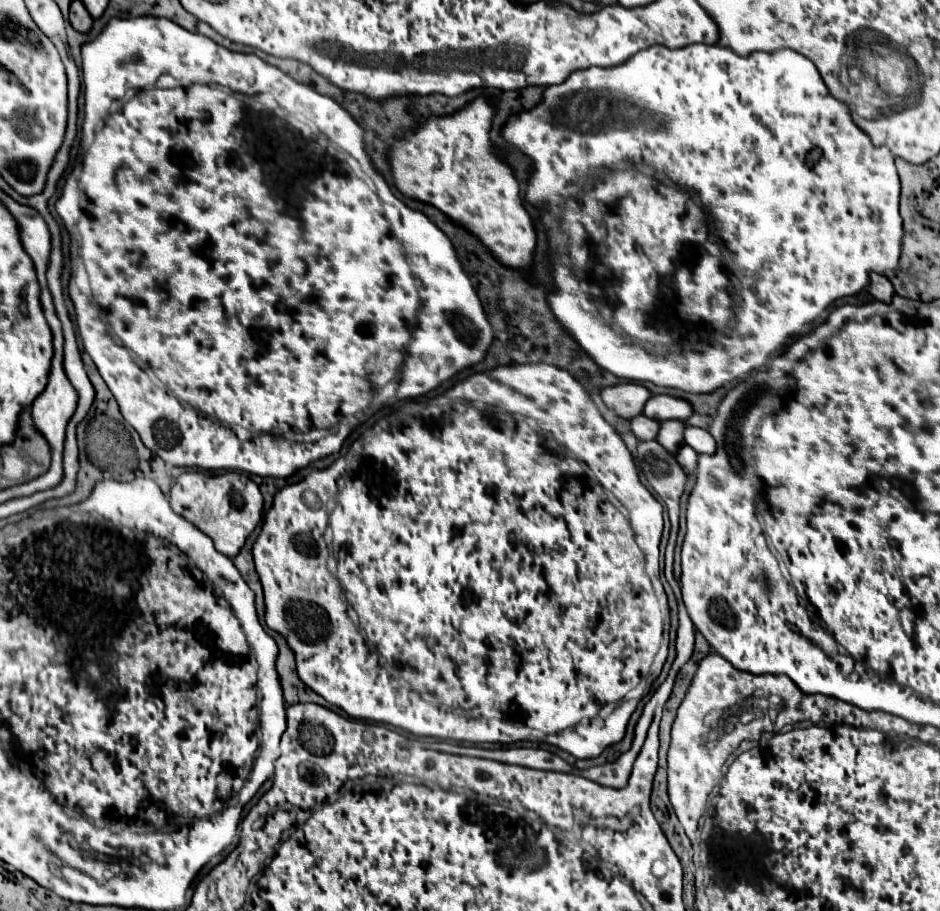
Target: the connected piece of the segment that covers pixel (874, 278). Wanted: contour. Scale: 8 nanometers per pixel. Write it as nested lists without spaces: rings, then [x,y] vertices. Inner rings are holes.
[[[875,272],[869,274],[869,292],[871,292],[873,298],[877,298],[881,302],[891,302],[891,298],[895,294],[891,282],[885,276],[875,274]]]

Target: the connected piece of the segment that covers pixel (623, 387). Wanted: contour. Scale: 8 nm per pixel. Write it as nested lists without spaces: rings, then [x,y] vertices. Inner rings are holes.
[[[615,384],[603,388],[601,398],[621,418],[631,420],[643,412],[643,406],[651,398],[651,392],[641,384]]]

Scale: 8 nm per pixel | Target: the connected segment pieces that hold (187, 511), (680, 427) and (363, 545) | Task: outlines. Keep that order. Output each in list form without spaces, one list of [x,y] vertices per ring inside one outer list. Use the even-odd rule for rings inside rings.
[[[185,472],[175,480],[169,504],[173,512],[177,512],[193,526],[197,526],[201,532],[211,536],[215,548],[229,558],[239,554],[245,540],[259,524],[263,512],[263,496],[259,492],[259,486],[243,472],[225,472],[225,474]]]
[[[667,420],[661,422],[661,430],[657,436],[657,442],[671,454],[677,454],[677,450],[683,446],[683,430],[685,430],[685,422],[677,422],[677,420]]]
[[[517,364],[517,366],[501,366],[501,368],[493,368],[493,370],[489,370],[489,371],[486,371],[486,372],[484,372],[484,373],[475,373],[475,374],[473,374],[473,375],[471,375],[471,376],[469,376],[469,377],[468,377],[468,378],[466,378],[466,379],[464,379],[464,380],[461,380],[461,381],[457,381],[457,382],[456,382],[456,383],[455,383],[455,384],[454,384],[454,386],[453,386],[453,387],[452,387],[452,388],[451,388],[451,389],[450,389],[450,390],[449,390],[449,396],[450,396],[450,398],[451,398],[451,399],[453,399],[453,400],[456,400],[456,398],[457,398],[457,399],[467,399],[467,400],[469,400],[469,401],[475,401],[475,402],[477,402],[477,401],[478,401],[478,402],[483,402],[483,403],[485,403],[485,404],[486,404],[486,405],[488,405],[488,406],[492,406],[492,407],[497,407],[497,408],[503,408],[503,409],[505,409],[505,410],[507,410],[507,411],[508,411],[508,412],[510,412],[510,413],[512,413],[512,414],[514,414],[514,415],[522,415],[522,416],[527,416],[527,417],[531,417],[531,418],[534,418],[534,419],[536,419],[536,420],[537,420],[537,422],[539,422],[539,424],[526,424],[526,423],[525,423],[525,422],[516,422],[516,421],[514,421],[514,424],[505,424],[505,420],[511,420],[511,418],[509,418],[509,416],[507,416],[507,414],[493,414],[493,420],[489,420],[489,414],[487,414],[487,412],[485,412],[485,417],[483,417],[483,416],[482,416],[482,417],[480,417],[480,416],[481,416],[481,412],[475,412],[475,409],[474,409],[474,408],[473,408],[473,404],[463,404],[463,403],[460,403],[460,404],[454,404],[454,405],[451,405],[451,406],[448,406],[448,405],[445,405],[445,406],[438,406],[438,405],[436,405],[436,404],[429,404],[429,405],[431,405],[431,406],[428,406],[428,407],[429,407],[429,408],[432,408],[432,410],[428,410],[428,413],[429,413],[429,415],[430,415],[430,416],[421,416],[421,402],[417,402],[417,404],[407,404],[407,406],[405,406],[405,408],[401,408],[401,410],[397,410],[397,412],[395,412],[395,414],[393,414],[393,416],[389,416],[389,428],[387,428],[387,430],[381,430],[381,432],[379,432],[379,434],[377,434],[377,436],[373,436],[373,438],[371,438],[371,440],[369,440],[369,442],[365,442],[365,444],[363,444],[363,454],[361,454],[361,456],[363,456],[363,458],[361,458],[361,464],[355,464],[355,462],[351,462],[351,468],[349,468],[349,470],[347,470],[347,474],[345,474],[345,486],[343,486],[343,488],[341,488],[341,490],[339,490],[339,489],[338,489],[338,491],[337,491],[337,492],[336,492],[336,494],[335,494],[335,495],[334,495],[334,497],[333,497],[333,498],[330,498],[330,499],[329,499],[329,496],[331,496],[331,494],[333,494],[333,492],[335,492],[335,466],[331,466],[331,468],[325,468],[325,470],[317,470],[317,468],[313,468],[313,470],[311,470],[311,472],[309,472],[309,474],[307,474],[307,476],[305,476],[305,478],[303,478],[303,480],[301,480],[301,482],[295,482],[295,484],[287,484],[287,486],[283,486],[283,488],[281,488],[281,490],[279,490],[279,492],[277,492],[277,494],[275,494],[275,498],[273,498],[273,506],[271,506],[271,508],[269,508],[269,510],[267,510],[267,512],[265,512],[265,514],[277,514],[277,520],[269,520],[269,522],[265,522],[265,516],[263,516],[263,526],[261,526],[261,534],[259,534],[259,536],[257,536],[257,540],[255,540],[255,542],[253,542],[253,562],[255,562],[255,570],[257,570],[257,574],[259,574],[259,580],[261,580],[261,584],[263,584],[263,596],[265,596],[265,624],[267,624],[267,626],[269,626],[269,628],[271,628],[271,630],[275,630],[275,632],[279,632],[279,634],[281,634],[281,636],[283,636],[283,638],[285,638],[285,640],[287,640],[287,646],[289,646],[289,648],[291,648],[291,650],[293,650],[293,654],[295,654],[295,664],[297,664],[297,676],[299,676],[299,678],[301,678],[301,682],[305,682],[305,684],[307,684],[307,686],[309,686],[309,688],[311,688],[311,690],[315,690],[315,692],[317,692],[317,694],[319,694],[319,696],[323,696],[323,698],[325,698],[325,700],[327,700],[327,702],[329,702],[329,704],[333,704],[333,706],[339,706],[339,708],[343,708],[343,710],[345,710],[345,712],[347,712],[347,714],[351,714],[351,718],[361,718],[361,720],[377,720],[377,722],[385,722],[385,724],[391,724],[391,726],[399,726],[399,728],[403,728],[403,730],[407,730],[407,732],[411,732],[411,734],[417,734],[417,736],[431,736],[431,738],[443,738],[443,740],[459,740],[459,742],[473,742],[473,744],[481,744],[481,742],[501,742],[501,744],[511,744],[511,742],[519,742],[519,740],[526,740],[526,741],[531,741],[531,742],[537,742],[537,743],[546,743],[546,742],[547,742],[547,744],[553,744],[553,746],[557,746],[557,748],[561,748],[561,750],[565,750],[565,752],[569,752],[569,754],[573,754],[573,756],[575,756],[575,758],[581,758],[581,760],[583,760],[583,758],[597,758],[597,756],[599,756],[599,754],[601,754],[601,752],[603,752],[603,750],[605,750],[605,748],[607,748],[607,746],[611,746],[611,744],[617,744],[617,742],[621,742],[621,740],[623,740],[623,736],[625,736],[625,728],[627,728],[627,722],[629,722],[629,716],[631,716],[631,714],[633,714],[633,710],[635,710],[635,706],[637,706],[637,700],[625,700],[625,702],[621,702],[621,701],[619,701],[619,700],[623,700],[623,698],[625,698],[625,694],[627,694],[627,692],[629,692],[629,690],[633,690],[633,688],[635,688],[635,686],[637,686],[637,684],[639,684],[639,682],[641,682],[641,678],[645,678],[645,676],[647,676],[647,674],[649,674],[649,668],[651,668],[651,664],[653,664],[653,658],[655,658],[655,654],[657,654],[657,652],[659,652],[659,646],[663,646],[663,642],[665,642],[665,638],[667,638],[667,634],[665,634],[665,628],[667,628],[667,630],[669,630],[669,626],[670,626],[670,618],[669,618],[669,617],[668,617],[668,618],[667,618],[667,612],[669,612],[669,610],[667,610],[667,606],[668,606],[668,597],[667,597],[667,595],[666,595],[666,593],[665,593],[665,590],[663,590],[663,584],[662,584],[662,581],[661,581],[661,579],[660,579],[660,574],[659,574],[659,544],[660,544],[660,540],[661,540],[661,532],[663,532],[663,506],[661,506],[661,504],[659,504],[659,502],[657,502],[657,500],[655,500],[655,498],[653,498],[653,496],[651,496],[651,494],[649,494],[649,492],[647,492],[647,488],[645,488],[645,486],[643,486],[643,484],[641,484],[641,480],[639,480],[639,470],[637,470],[637,466],[635,466],[635,462],[633,462],[633,456],[631,456],[631,452],[629,452],[629,450],[627,450],[627,446],[625,446],[625,442],[623,442],[623,440],[621,440],[621,436],[619,436],[619,434],[617,434],[617,432],[615,432],[615,428],[613,428],[613,426],[611,426],[611,424],[609,424],[609,422],[607,422],[607,420],[605,420],[605,418],[603,418],[603,416],[601,416],[601,412],[599,412],[599,410],[597,410],[597,406],[595,406],[595,404],[593,404],[593,400],[591,400],[591,396],[589,396],[589,392],[587,392],[587,390],[585,390],[585,386],[583,386],[583,384],[581,384],[581,382],[579,382],[579,380],[575,380],[575,378],[573,378],[573,376],[571,376],[571,374],[569,374],[569,372],[565,372],[565,370],[561,370],[561,368],[557,368],[557,366],[549,366],[549,364]],[[552,434],[555,434],[555,438],[557,438],[557,440],[559,440],[559,442],[561,442],[561,444],[563,444],[563,446],[567,446],[567,450],[569,450],[569,452],[571,452],[571,454],[573,454],[573,456],[575,456],[575,458],[579,458],[579,460],[583,460],[583,462],[585,462],[585,464],[587,464],[587,466],[589,466],[589,468],[591,468],[591,470],[593,470],[593,474],[595,474],[595,478],[597,478],[597,480],[599,480],[599,484],[603,484],[603,488],[607,488],[607,490],[611,490],[611,492],[613,492],[613,494],[615,494],[615,496],[617,496],[617,498],[619,498],[619,500],[621,500],[621,502],[623,502],[623,506],[625,506],[625,508],[627,508],[627,510],[629,510],[629,520],[631,520],[631,526],[633,526],[633,532],[635,532],[635,540],[637,540],[637,542],[635,542],[635,546],[633,546],[633,544],[625,544],[625,540],[621,540],[621,532],[617,532],[617,528],[613,528],[613,520],[609,520],[609,516],[605,516],[605,512],[601,512],[601,500],[597,500],[597,496],[593,496],[593,490],[591,490],[591,488],[589,488],[589,486],[587,486],[587,488],[585,488],[585,490],[577,490],[577,488],[575,488],[575,482],[577,482],[577,480],[579,480],[579,478],[575,478],[575,460],[573,460],[573,456],[569,456],[569,452],[565,452],[565,448],[561,448],[561,444],[557,444],[557,440],[553,440],[553,435],[552,435]],[[331,499],[332,499],[332,500],[334,500],[334,502],[335,502],[335,507],[334,507],[334,508],[333,508],[333,510],[331,510],[331,511],[329,511],[329,510],[328,510],[328,512],[327,512],[327,508],[325,508],[325,506],[322,506],[322,505],[323,505],[323,504],[322,504],[322,502],[327,502],[327,500],[331,500]],[[327,520],[328,520],[328,527],[329,527],[329,528],[331,528],[331,530],[332,530],[332,533],[333,533],[333,541],[332,541],[332,544],[331,544],[331,546],[328,546],[328,545],[327,545],[327,544],[326,544],[326,542],[325,542],[325,540],[324,540],[324,534],[323,534],[323,532],[325,532],[325,528],[328,528],[328,527],[327,527]],[[347,604],[348,604],[348,606],[351,606],[351,608],[352,608],[352,610],[354,610],[354,611],[355,611],[355,613],[356,613],[356,614],[357,614],[357,616],[358,616],[358,618],[359,618],[359,624],[360,624],[360,627],[361,627],[361,629],[363,629],[363,631],[364,631],[364,633],[362,633],[362,631],[361,631],[361,630],[360,630],[360,629],[359,629],[359,628],[357,628],[357,626],[355,626],[355,624],[353,624],[353,622],[351,622],[351,618],[349,618],[349,616],[347,616]],[[379,656],[381,656],[381,658],[383,658],[383,660],[387,660],[387,662],[389,662],[389,664],[391,664],[391,666],[393,666],[393,674],[395,674],[395,676],[391,676],[391,674],[389,674],[389,672],[387,672],[387,670],[383,670],[383,668],[381,668],[381,666],[379,666],[379,660],[377,660],[377,658],[379,658]],[[609,702],[610,702],[610,703],[615,703],[615,702],[616,702],[616,704],[618,704],[618,703],[620,703],[620,702],[621,702],[621,704],[619,704],[619,706],[617,706],[617,708],[615,708],[615,710],[613,710],[613,712],[611,712],[611,714],[609,714],[609,716],[607,716],[607,718],[605,718],[605,720],[604,720],[604,719],[603,719],[603,720],[593,720],[593,719],[594,719],[594,718],[600,718],[600,719],[602,719],[602,718],[601,718],[601,717],[599,717],[599,715],[597,715],[597,714],[599,714],[599,710],[601,710],[601,708],[603,708],[603,706],[605,706],[605,704],[609,704]],[[449,710],[455,710],[455,712],[459,712],[459,710],[465,710],[465,712],[471,712],[471,714],[473,714],[473,718],[467,718],[467,716],[461,716],[461,714],[455,714],[455,712],[449,712]]]

